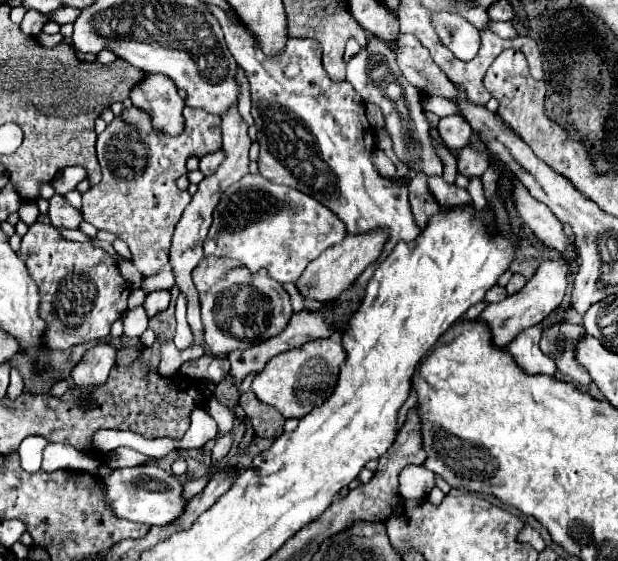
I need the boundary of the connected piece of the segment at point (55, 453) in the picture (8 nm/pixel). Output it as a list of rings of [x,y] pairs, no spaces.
[[[49,443],[43,449],[43,465],[41,469],[45,469],[47,473],[55,471],[55,469],[85,469],[91,473],[97,473],[101,465],[101,459],[89,453],[81,453],[77,449],[73,449],[71,445],[63,445],[63,443]]]

